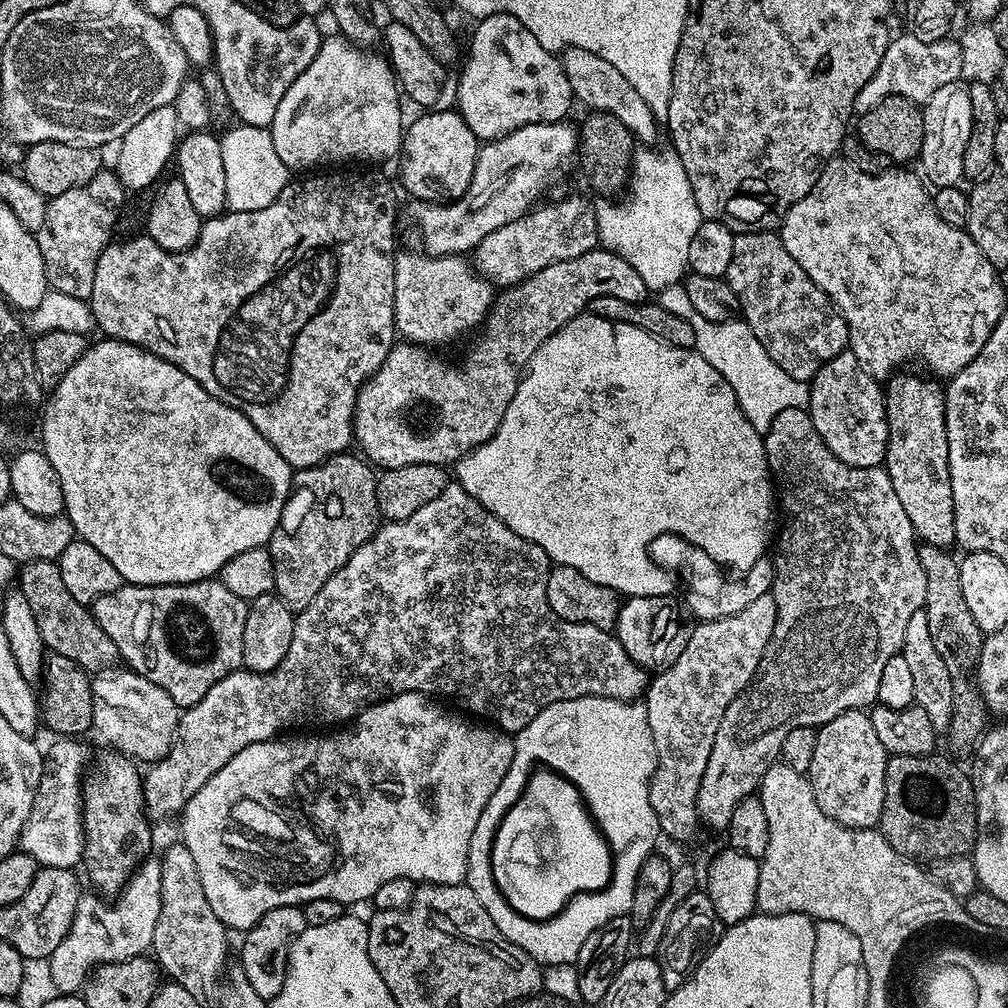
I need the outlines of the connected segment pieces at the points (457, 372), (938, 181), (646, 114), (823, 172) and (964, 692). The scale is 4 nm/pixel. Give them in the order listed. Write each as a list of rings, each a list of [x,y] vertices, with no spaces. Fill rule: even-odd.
[[[597,246],[578,258],[566,258],[566,262],[554,262],[554,266],[546,266],[546,270],[538,270],[538,274],[520,284],[505,287],[501,292],[504,293],[495,297],[492,311],[484,319],[482,331],[475,337],[476,345],[469,350],[460,368],[431,356],[427,347],[400,342],[392,347],[380,369],[364,381],[356,399],[352,434],[355,443],[360,443],[359,451],[373,465],[381,469],[407,464],[455,465],[465,454],[485,444],[498,426],[502,426],[502,414],[506,414],[506,406],[510,406],[510,398],[514,398],[518,390],[520,377],[524,375],[534,350],[538,350],[546,338],[581,315],[592,305],[594,298],[613,296],[626,302],[645,302],[650,296],[650,289],[646,282],[642,282],[638,270],[634,270],[626,258],[603,246]]]
[[[957,82],[942,86],[923,105],[922,111],[924,137],[918,157],[919,163],[924,163],[925,170],[932,175],[933,189],[957,186],[965,179],[962,154],[966,154],[966,142],[970,142],[970,130],[974,122],[974,110],[970,102],[968,84]]]
[[[565,47],[562,52],[562,63],[570,78],[573,97],[579,103],[581,100],[586,106],[585,109],[614,114],[614,118],[618,118],[618,122],[622,122],[622,126],[626,126],[637,141],[655,138],[657,116],[650,110],[650,106],[646,106],[642,94],[634,90],[634,86],[630,86],[630,82],[626,82],[626,78],[622,78],[622,74],[618,74],[618,70],[610,66],[610,62],[606,62],[606,58],[598,58],[598,54],[590,50]]]
[[[833,158],[820,170],[806,198],[784,215],[778,235],[790,258],[810,274],[832,300],[848,327],[848,348],[875,380],[884,382],[907,360],[921,360],[936,378],[951,378],[966,367],[1006,310],[1001,273],[978,250],[961,225],[944,222],[934,210],[929,189],[912,172],[866,174],[850,161]]]
[[[921,543],[916,553],[918,562],[922,562],[922,570],[926,570],[926,598],[922,611],[930,622],[930,638],[934,638],[938,654],[942,654],[942,662],[946,662],[946,670],[950,670],[950,682],[954,686],[954,710],[950,726],[946,730],[949,748],[947,751],[957,752],[952,753],[957,757],[964,756],[967,752],[969,755],[975,753],[976,745],[990,724],[990,713],[984,706],[984,699],[974,679],[985,633],[981,632],[978,624],[974,622],[974,616],[966,607],[966,598],[962,598],[957,557],[952,557],[952,552],[947,548],[926,543]]]

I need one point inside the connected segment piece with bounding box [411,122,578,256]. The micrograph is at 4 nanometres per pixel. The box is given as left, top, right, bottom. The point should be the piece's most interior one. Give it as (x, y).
(511, 172)

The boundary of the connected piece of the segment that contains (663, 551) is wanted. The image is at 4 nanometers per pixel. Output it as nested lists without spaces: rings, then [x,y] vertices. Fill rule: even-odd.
[[[672,532],[656,535],[648,547],[648,552],[656,564],[671,572],[679,572],[686,582],[686,604],[700,622],[716,621],[741,611],[755,599],[767,595],[772,588],[775,565],[771,559],[764,557],[747,572],[738,577],[723,578],[721,565],[718,565],[701,547],[686,542],[680,535]],[[679,571],[679,572],[678,572]],[[738,580],[738,581],[737,581]]]

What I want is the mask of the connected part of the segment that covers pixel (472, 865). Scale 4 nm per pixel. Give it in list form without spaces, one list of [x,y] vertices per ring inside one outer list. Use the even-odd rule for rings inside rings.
[[[587,696],[546,706],[521,732],[515,733],[514,739],[516,745],[510,770],[506,778],[502,778],[502,786],[494,790],[494,798],[486,802],[486,810],[482,810],[482,818],[478,818],[478,826],[474,826],[474,834],[470,834],[466,883],[478,894],[478,902],[486,914],[490,914],[501,934],[514,946],[526,950],[537,964],[575,965],[582,942],[586,942],[598,926],[606,926],[610,918],[631,913],[638,870],[642,870],[642,862],[653,855],[656,839],[661,839],[660,823],[648,797],[648,784],[657,761],[654,734],[650,734],[646,706],[640,700]],[[538,774],[552,774],[568,786],[578,784],[576,796],[580,808],[606,848],[610,870],[608,892],[578,900],[564,916],[544,926],[526,922],[506,908],[490,882],[488,868],[488,846],[494,824],[506,806],[520,796],[518,792],[528,792],[528,782]]]

